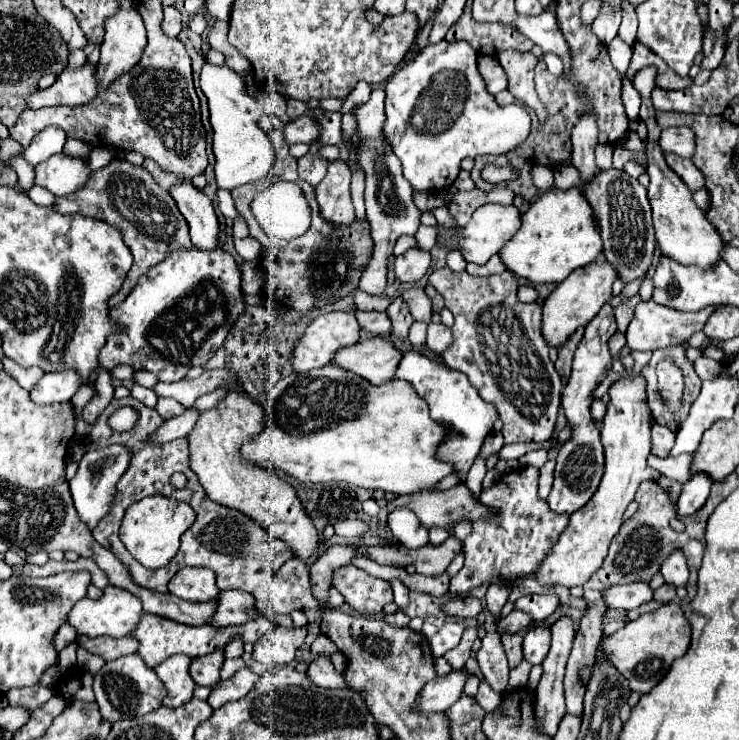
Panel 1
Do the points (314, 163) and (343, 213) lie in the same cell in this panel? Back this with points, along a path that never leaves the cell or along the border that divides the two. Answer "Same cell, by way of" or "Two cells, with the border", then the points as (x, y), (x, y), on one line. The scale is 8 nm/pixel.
Two cells, with the border (315, 188), (316, 185), (318, 185), (318, 183), (320, 183), (320, 181), (322, 181), (322, 179), (324, 179), (324, 177), (326, 176), (327, 163)

